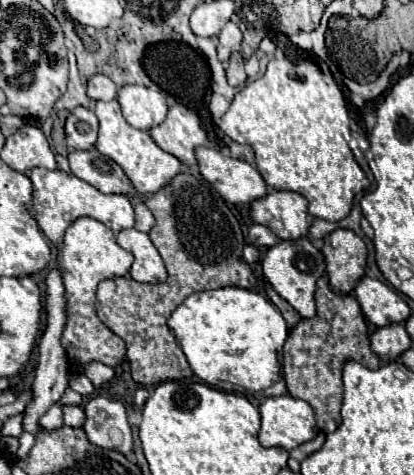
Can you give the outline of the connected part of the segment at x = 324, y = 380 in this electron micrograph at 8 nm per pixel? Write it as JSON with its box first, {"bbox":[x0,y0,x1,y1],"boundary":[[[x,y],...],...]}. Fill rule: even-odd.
{"bbox":[283,277,379,433],"boundary":[[[327,277],[317,281],[315,289],[317,315],[313,319],[303,319],[289,333],[285,341],[283,373],[291,397],[307,401],[317,417],[317,427],[323,433],[333,433],[341,421],[341,401],[343,401],[343,381],[341,369],[347,359],[355,359],[367,369],[379,367],[379,357],[369,347],[369,329],[363,311],[353,295],[337,295],[329,289]]]}

